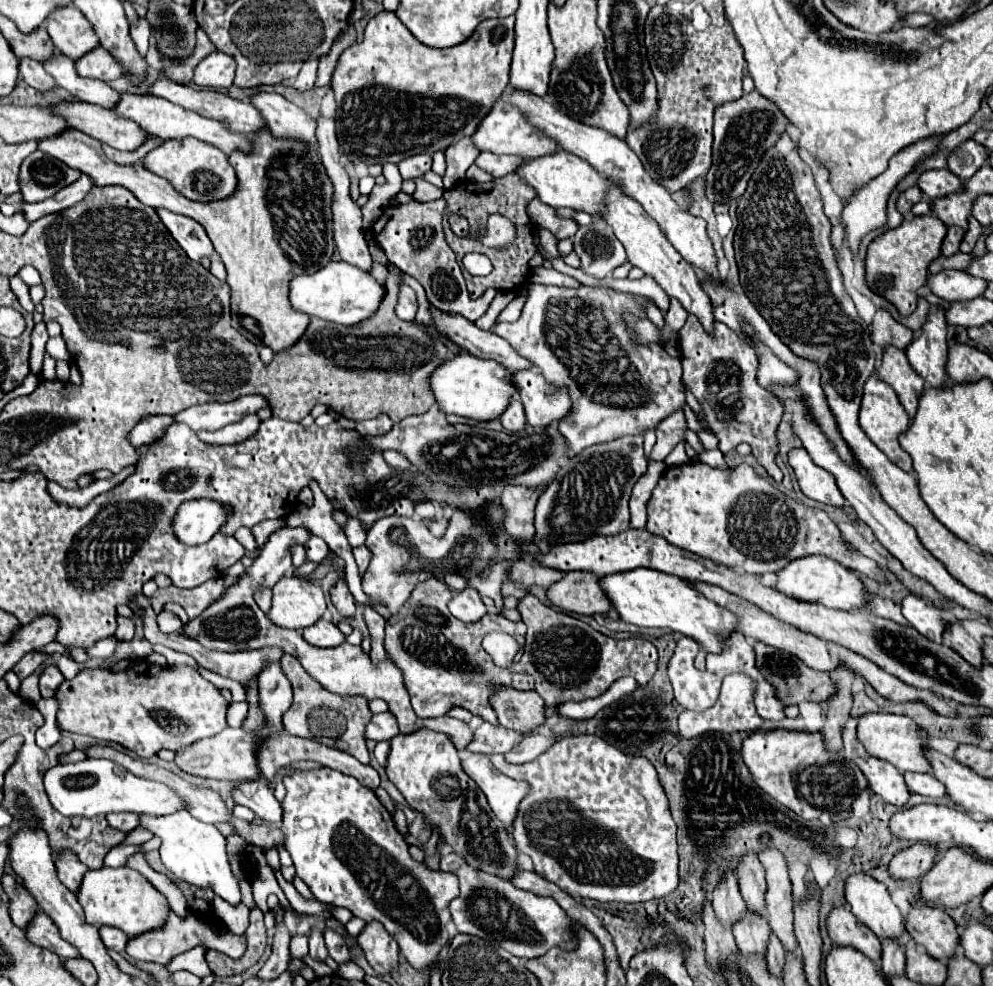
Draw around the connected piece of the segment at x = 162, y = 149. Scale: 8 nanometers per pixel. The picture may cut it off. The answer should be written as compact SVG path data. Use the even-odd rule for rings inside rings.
M196 138L162 142L152 152L148 152L148 156L144 158L144 166L154 174L164 176L180 194L196 202L214 202L230 198L230 194L234 194L238 186L238 178L228 162L228 156L222 154L222 150L218 150L216 146L206 146Z

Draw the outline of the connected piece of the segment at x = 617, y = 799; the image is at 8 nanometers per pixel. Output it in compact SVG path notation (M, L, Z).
M570 736L570 738L562 738L558 744L554 744L550 750L546 750L546 754L540 754L536 760L526 762L524 766L510 766L502 754L494 754L492 764L508 778L514 780L524 780L530 784L530 792L526 794L526 798L520 802L518 806L518 814L512 822L512 836L514 842L518 846L520 852L524 852L526 856L532 858L534 862L534 870L536 874L540 874L542 878L554 882L558 888L562 888L564 892L568 892L570 896L580 896L580 898L592 898L598 902L646 902L652 898L662 898L668 896L676 886L678 886L678 852L676 852L676 826L674 820L670 818L670 810L668 810L668 802L666 802L666 794L658 782L658 774L656 768L640 756L626 756L622 752L618 752L614 746L610 746L608 742L604 742L602 738L594 738L594 736Z

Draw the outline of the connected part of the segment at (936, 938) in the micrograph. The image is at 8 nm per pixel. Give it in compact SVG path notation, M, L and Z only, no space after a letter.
M912 904L904 920L910 938L932 958L948 960L954 954L954 948L958 946L958 930L942 908Z

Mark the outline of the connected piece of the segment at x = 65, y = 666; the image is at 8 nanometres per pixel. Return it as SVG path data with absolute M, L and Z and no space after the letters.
M58 656L56 666L60 668L60 672L64 674L66 680L72 680L72 678L80 672L80 664L76 664L74 660L70 660L70 658L66 658L66 656Z

